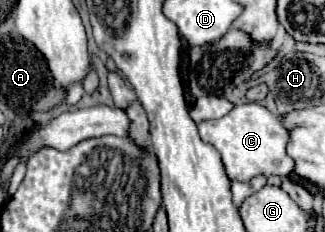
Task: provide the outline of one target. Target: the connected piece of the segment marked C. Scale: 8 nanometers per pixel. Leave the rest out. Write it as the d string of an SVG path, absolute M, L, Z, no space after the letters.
M261 104L235 106L227 116L199 124L199 136L221 154L229 180L249 182L255 176L289 176L295 170L295 162L285 152L289 130L283 124L283 116L269 112Z

